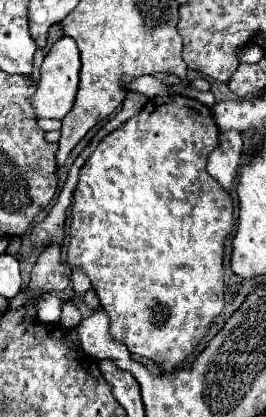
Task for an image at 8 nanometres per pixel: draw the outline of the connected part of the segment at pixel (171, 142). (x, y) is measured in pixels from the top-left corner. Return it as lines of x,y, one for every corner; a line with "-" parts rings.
158,96
146,102
146,106
124,122
120,128
110,132
86,164
80,168
80,180
74,192
74,206
72,206
72,224
70,224
70,248
68,248
68,266
80,268
90,276
92,288
100,298
100,306
110,316
110,334
114,340
122,340
130,354
144,356
156,362
164,374
174,374
174,370
194,352
200,340
206,336
212,320
222,312
224,306
224,268
222,268
222,254
224,254
224,238
232,232
232,198
230,194
206,172
206,160
212,148
218,146
218,128
214,124
212,112
208,106
200,104
188,96

